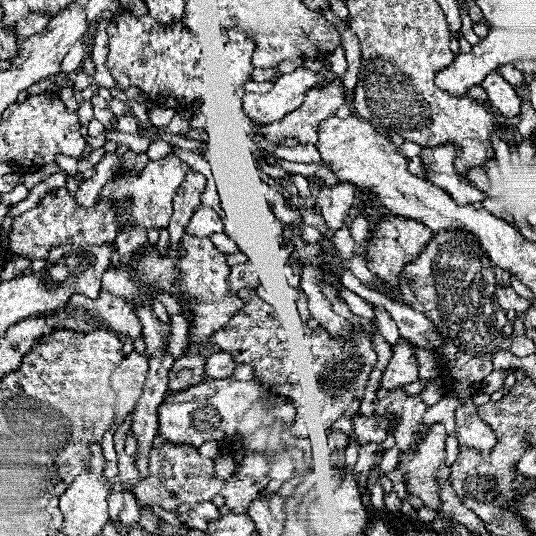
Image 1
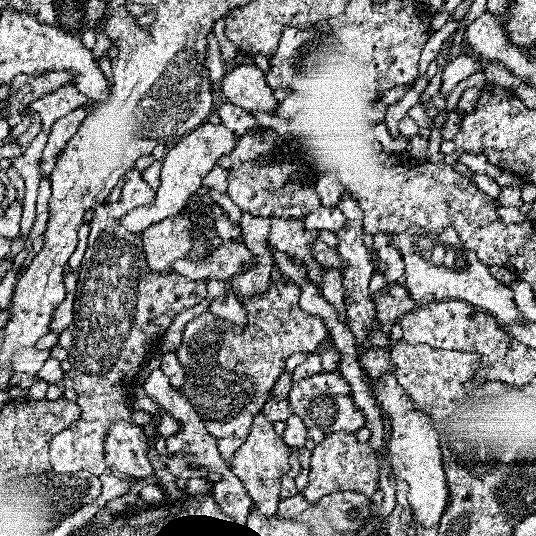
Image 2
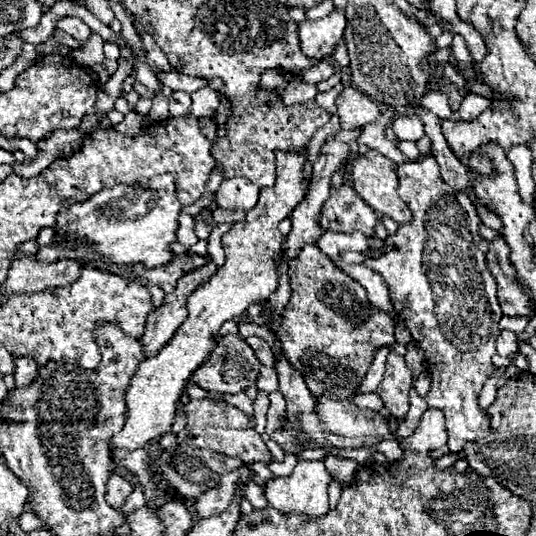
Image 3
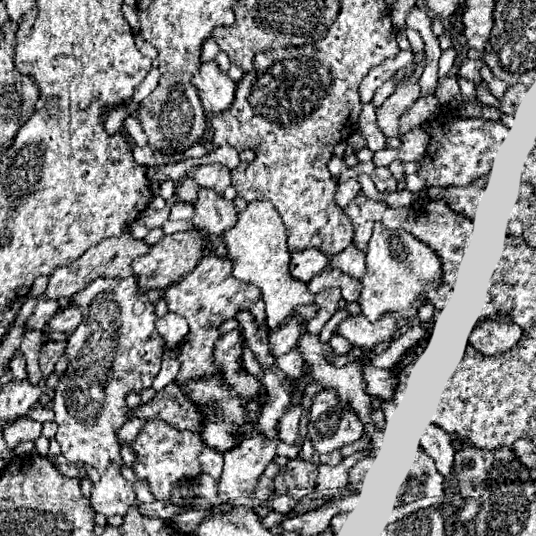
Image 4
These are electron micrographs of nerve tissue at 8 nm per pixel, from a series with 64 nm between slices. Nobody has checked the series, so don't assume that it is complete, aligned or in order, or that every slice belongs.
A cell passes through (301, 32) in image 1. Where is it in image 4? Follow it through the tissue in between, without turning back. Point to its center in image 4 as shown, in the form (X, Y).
(297, 0)

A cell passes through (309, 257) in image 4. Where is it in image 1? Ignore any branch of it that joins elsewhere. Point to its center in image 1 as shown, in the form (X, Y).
(205, 222)

